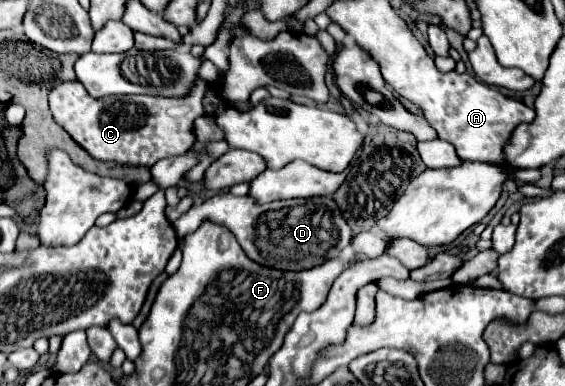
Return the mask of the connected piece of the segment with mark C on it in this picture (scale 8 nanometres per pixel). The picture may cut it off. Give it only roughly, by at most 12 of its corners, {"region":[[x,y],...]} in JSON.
{"region":[[207,82],[185,98],[49,94],[55,122],[95,160],[151,168],[193,144]]}

